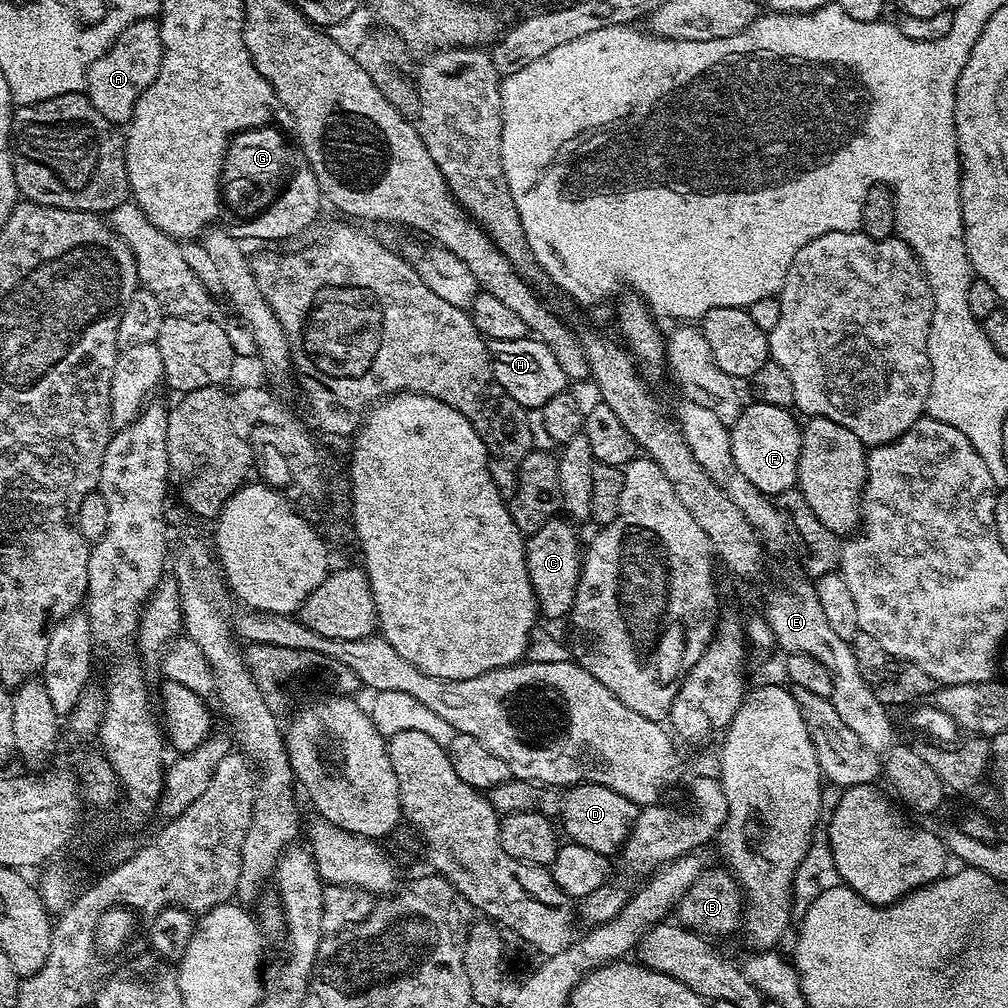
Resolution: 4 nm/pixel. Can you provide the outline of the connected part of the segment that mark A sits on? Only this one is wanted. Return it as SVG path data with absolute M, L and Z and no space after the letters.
M155 19L136 20L88 68L86 95L89 102L102 114L102 118L117 126L127 125L134 114L134 106L138 98L158 78L158 70L162 66L162 34L160 25Z

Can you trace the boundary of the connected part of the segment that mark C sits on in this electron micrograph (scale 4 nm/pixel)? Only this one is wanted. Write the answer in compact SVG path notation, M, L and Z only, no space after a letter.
M553 518L542 530L527 537L526 570L530 574L530 586L536 595L536 606L541 617L560 620L569 615L576 601L576 591L582 567L582 540L576 537L577 525L567 518Z

